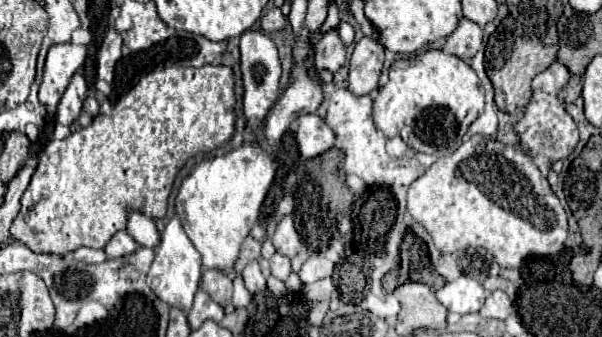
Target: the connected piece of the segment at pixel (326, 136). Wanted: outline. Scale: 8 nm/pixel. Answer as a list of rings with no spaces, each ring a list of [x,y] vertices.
[[[314,113],[298,117],[294,137],[302,159],[312,159],[316,155],[322,155],[334,145],[334,131],[326,125],[324,119],[320,119]]]

